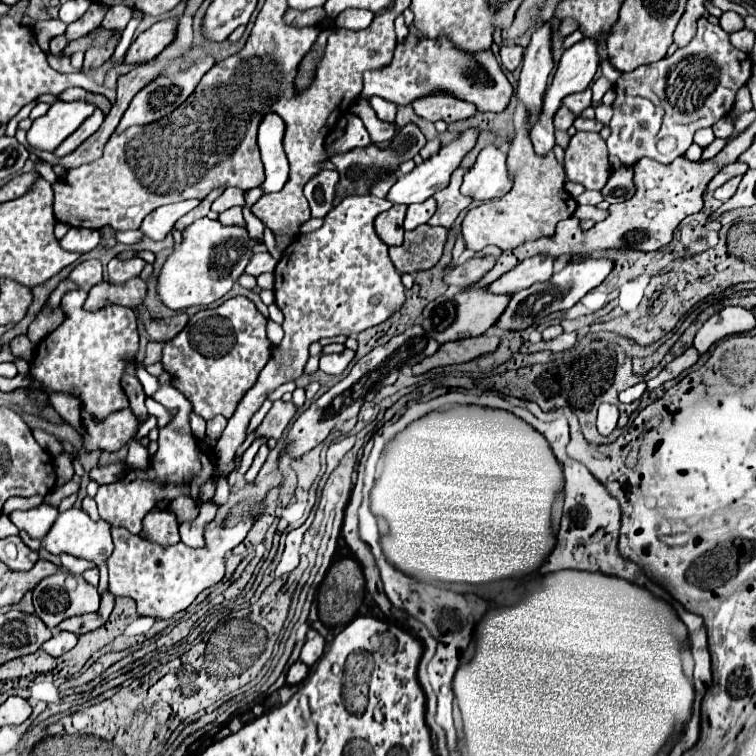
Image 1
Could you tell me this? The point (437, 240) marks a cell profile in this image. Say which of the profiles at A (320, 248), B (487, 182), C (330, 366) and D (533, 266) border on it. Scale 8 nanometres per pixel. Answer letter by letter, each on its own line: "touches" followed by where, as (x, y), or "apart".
A: touches (392, 261)
B: apart
C: apart
D: apart

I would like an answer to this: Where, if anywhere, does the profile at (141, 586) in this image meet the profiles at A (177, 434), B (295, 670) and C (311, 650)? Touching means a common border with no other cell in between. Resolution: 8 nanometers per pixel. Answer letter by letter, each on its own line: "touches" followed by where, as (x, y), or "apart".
A: touches (126, 529)
B: apart
C: apart

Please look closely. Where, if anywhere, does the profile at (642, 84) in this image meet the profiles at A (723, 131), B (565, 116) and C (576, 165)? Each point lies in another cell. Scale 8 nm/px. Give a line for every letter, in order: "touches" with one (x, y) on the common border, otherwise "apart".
A: touches (718, 120)
B: apart
C: touches (607, 147)

